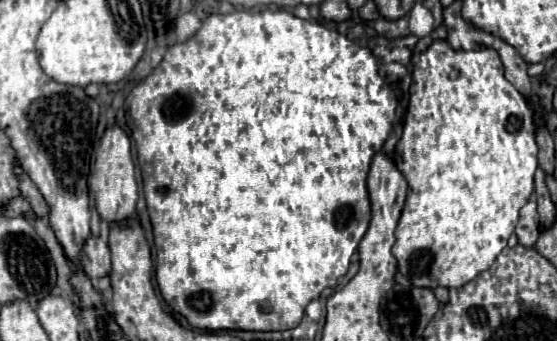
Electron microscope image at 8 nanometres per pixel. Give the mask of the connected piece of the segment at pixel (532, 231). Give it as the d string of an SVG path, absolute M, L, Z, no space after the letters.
M531 199L523 209L521 209L521 217L519 217L519 225L515 229L519 243L523 247L533 247L537 237L539 237L539 215L537 215L537 203L535 199Z

